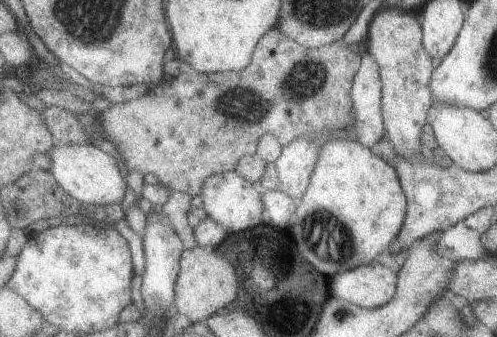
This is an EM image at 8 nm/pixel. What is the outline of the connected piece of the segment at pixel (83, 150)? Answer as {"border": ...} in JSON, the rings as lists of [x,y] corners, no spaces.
{"border":[[[60,143],[56,149],[50,151],[54,159],[52,175],[56,181],[66,189],[74,199],[86,203],[86,205],[122,205],[128,193],[128,183],[120,171],[120,163],[112,153],[106,153],[94,145],[72,145],[72,143]]]}

